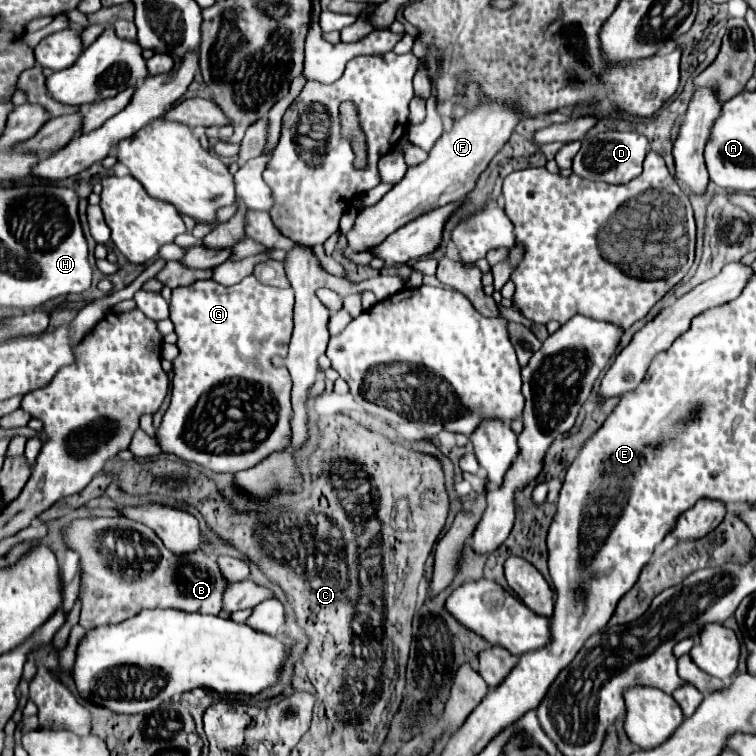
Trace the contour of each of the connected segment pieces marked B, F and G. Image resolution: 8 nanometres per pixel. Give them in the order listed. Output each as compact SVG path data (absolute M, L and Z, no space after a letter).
M90 520L72 522L66 540L68 546L78 552L82 562L84 594L80 624L88 630L120 624L146 608L176 608L184 612L200 612L212 616L218 616L222 612L222 596L226 582L216 558L204 554L202 550L174 554L156 534L150 534L148 544L156 544L156 552L160 552L160 556L156 556L156 568L152 568L152 572L144 572L144 576L138 578L124 578L112 568L112 564L108 564L108 556L100 552L96 542L90 538Z
M498 102L482 104L474 112L468 112L462 118L454 120L450 130L438 138L422 164L408 168L400 184L396 184L376 206L366 208L358 214L354 228L346 236L352 252L364 252L418 216L466 196L474 188L476 176L480 176L494 154L506 144L518 120L520 116L516 110Z
M246 276L234 286L222 286L214 280L198 280L190 286L172 290L170 320L176 326L180 354L172 362L172 398L156 434L162 452L174 454L184 462L198 464L212 472L236 472L258 464L268 452L288 444L292 380L286 368L272 364L272 358L284 358L288 352L294 327L294 304L292 288L282 290L264 286L256 276Z

